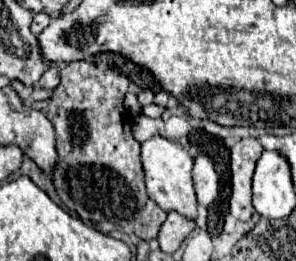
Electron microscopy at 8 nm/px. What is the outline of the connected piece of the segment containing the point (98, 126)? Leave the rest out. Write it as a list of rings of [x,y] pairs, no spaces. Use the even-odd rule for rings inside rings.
[[[73,61],[61,67],[61,83],[55,89],[55,95],[47,101],[35,101],[31,107],[39,109],[55,127],[57,133],[57,163],[51,173],[57,195],[75,211],[85,223],[111,221],[129,235],[137,235],[145,241],[151,241],[159,235],[167,211],[163,211],[155,201],[149,199],[143,183],[143,167],[139,159],[139,141],[131,133],[131,115],[123,107],[123,97],[129,91],[129,79],[119,71],[107,67],[99,69],[87,61]]]

